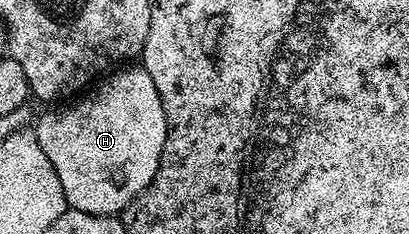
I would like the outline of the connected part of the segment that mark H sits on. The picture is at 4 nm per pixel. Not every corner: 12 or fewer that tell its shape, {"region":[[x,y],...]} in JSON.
{"region":[[143,66],[34,130],[69,208],[116,217],[158,173],[168,115]]}

